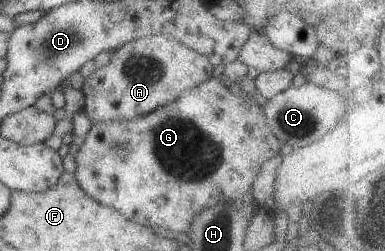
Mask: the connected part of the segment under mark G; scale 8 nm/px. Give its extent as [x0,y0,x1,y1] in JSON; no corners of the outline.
[74,78,282,234]

